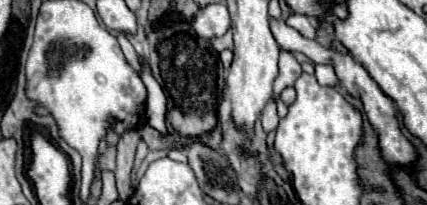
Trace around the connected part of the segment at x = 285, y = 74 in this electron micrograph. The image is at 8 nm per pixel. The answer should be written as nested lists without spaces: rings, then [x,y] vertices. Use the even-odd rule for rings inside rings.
[[[282,51],[280,53],[280,73],[274,81],[274,94],[273,100],[278,100],[278,95],[286,89],[286,87],[292,87],[294,81],[300,77],[302,69],[300,69],[300,63],[296,61],[296,57],[290,53],[290,51]]]

